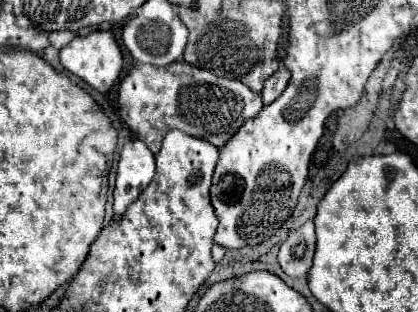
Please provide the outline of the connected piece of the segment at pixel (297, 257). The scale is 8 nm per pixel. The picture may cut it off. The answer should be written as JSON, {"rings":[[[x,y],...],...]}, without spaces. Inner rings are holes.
{"rings":[[[305,222],[291,232],[279,250],[279,266],[291,278],[307,276],[315,254],[315,228],[313,222]]]}

